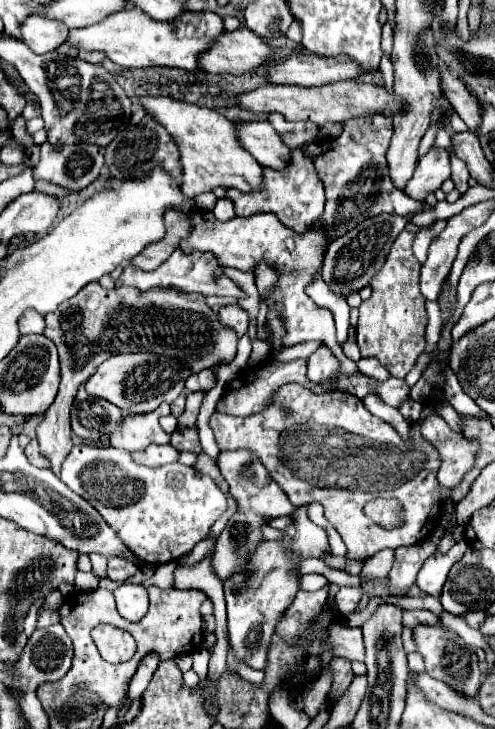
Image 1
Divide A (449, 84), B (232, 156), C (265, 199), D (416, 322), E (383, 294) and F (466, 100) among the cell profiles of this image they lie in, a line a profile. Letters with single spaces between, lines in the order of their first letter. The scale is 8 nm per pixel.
A F
B
C
D E

